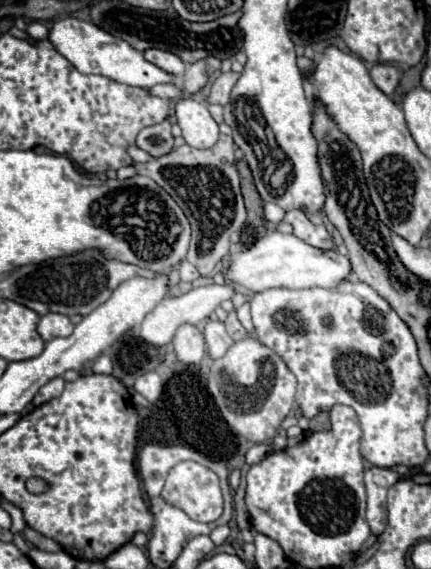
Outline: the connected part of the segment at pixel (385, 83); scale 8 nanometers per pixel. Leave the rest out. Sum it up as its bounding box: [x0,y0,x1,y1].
[370,63,400,95]

